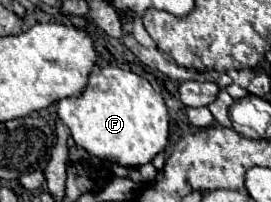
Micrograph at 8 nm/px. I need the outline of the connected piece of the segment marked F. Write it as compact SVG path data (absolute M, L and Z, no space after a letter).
M100 68L90 74L90 82L80 96L62 98L58 116L70 128L78 146L104 162L118 162L138 168L152 162L168 142L168 110L162 96L144 76L122 68Z

